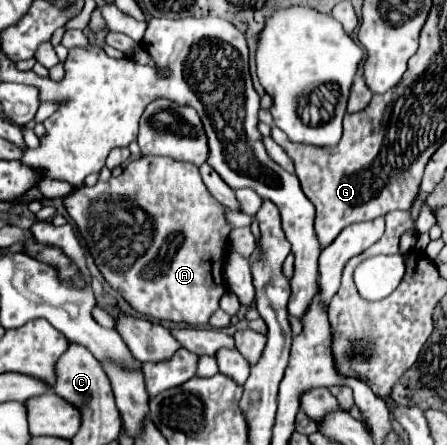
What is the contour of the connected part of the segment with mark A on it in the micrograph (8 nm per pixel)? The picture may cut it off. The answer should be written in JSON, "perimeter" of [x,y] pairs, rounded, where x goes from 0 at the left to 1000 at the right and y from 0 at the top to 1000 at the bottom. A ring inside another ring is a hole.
{"perimeter":[[[315,353],[315,357],[302,357],[289,371],[280,371],[275,389],[266,398],[248,398],[244,407],[217,407],[208,420],[181,416],[181,420],[163,425],[163,434],[141,443],[141,461],[150,465],[159,492],[172,501],[181,528],[190,528],[195,555],[199,555],[199,564],[204,564],[217,600],[221,600],[221,609],[230,613],[235,631],[257,654],[266,654],[275,663],[275,672],[306,703],[315,703],[324,712],[356,717],[356,721],[387,721],[387,726],[414,726],[414,730],[427,730],[427,735],[459,735],[468,712],[490,694],[490,672],[503,658],[503,631],[499,631],[499,618],[490,609],[490,591],[503,582],[508,533],[512,533],[521,510],[503,492],[503,465],[454,416],[450,393],[445,393],[445,375],[423,371],[414,362],[391,362],[391,357],[378,357],[378,353]]]}

